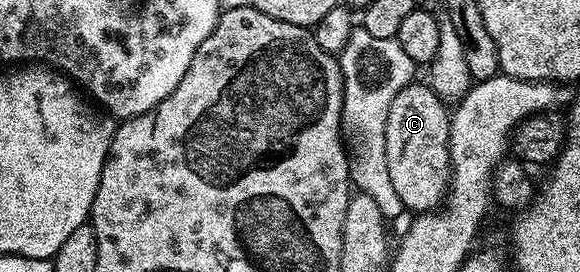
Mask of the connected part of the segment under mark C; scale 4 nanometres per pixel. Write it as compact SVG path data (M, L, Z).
M413 81L394 97L385 129L385 157L395 192L412 213L437 210L452 181L449 157L450 111L441 97L425 82Z

